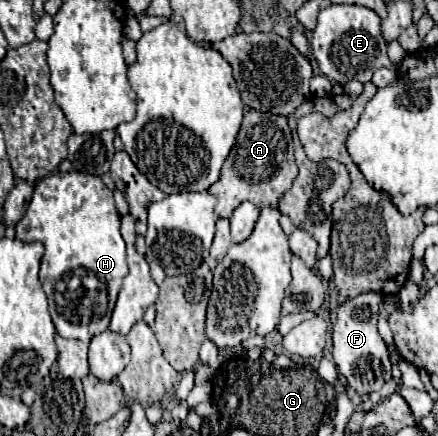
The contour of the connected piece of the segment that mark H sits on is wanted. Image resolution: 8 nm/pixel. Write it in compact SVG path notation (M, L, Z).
M58 171L40 179L34 185L26 215L16 223L16 239L44 245L40 281L56 331L66 339L80 339L84 343L106 331L128 265L126 243L120 235L120 215L114 207L112 191L102 179L78 171Z

